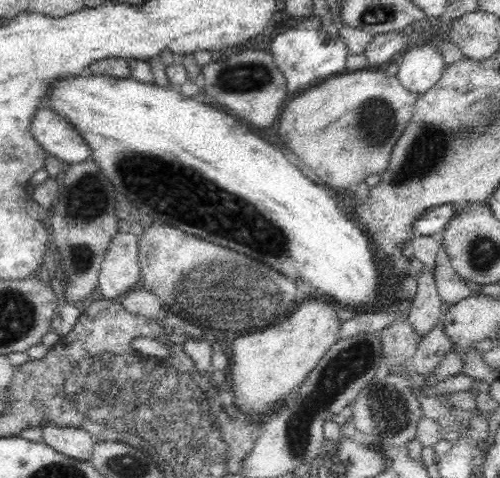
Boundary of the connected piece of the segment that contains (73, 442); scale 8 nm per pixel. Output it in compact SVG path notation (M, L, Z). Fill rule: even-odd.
M43 422L42 442L55 448L61 455L85 462L91 459L94 441L83 428L62 428L53 422Z

